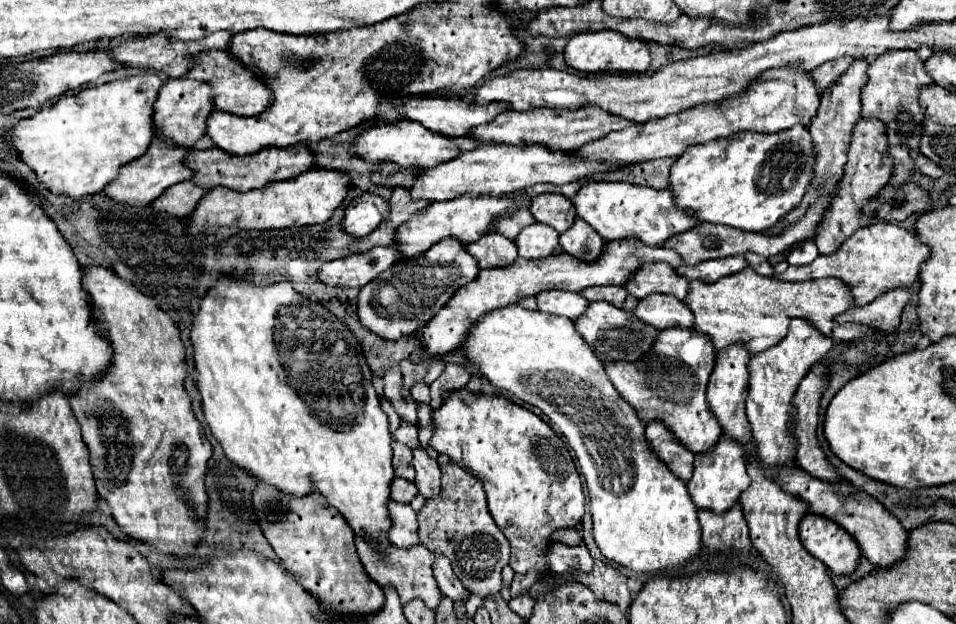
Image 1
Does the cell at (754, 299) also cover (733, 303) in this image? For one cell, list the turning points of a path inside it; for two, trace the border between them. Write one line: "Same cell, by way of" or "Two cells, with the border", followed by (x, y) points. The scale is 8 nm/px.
Same cell, by way of (736, 296)

